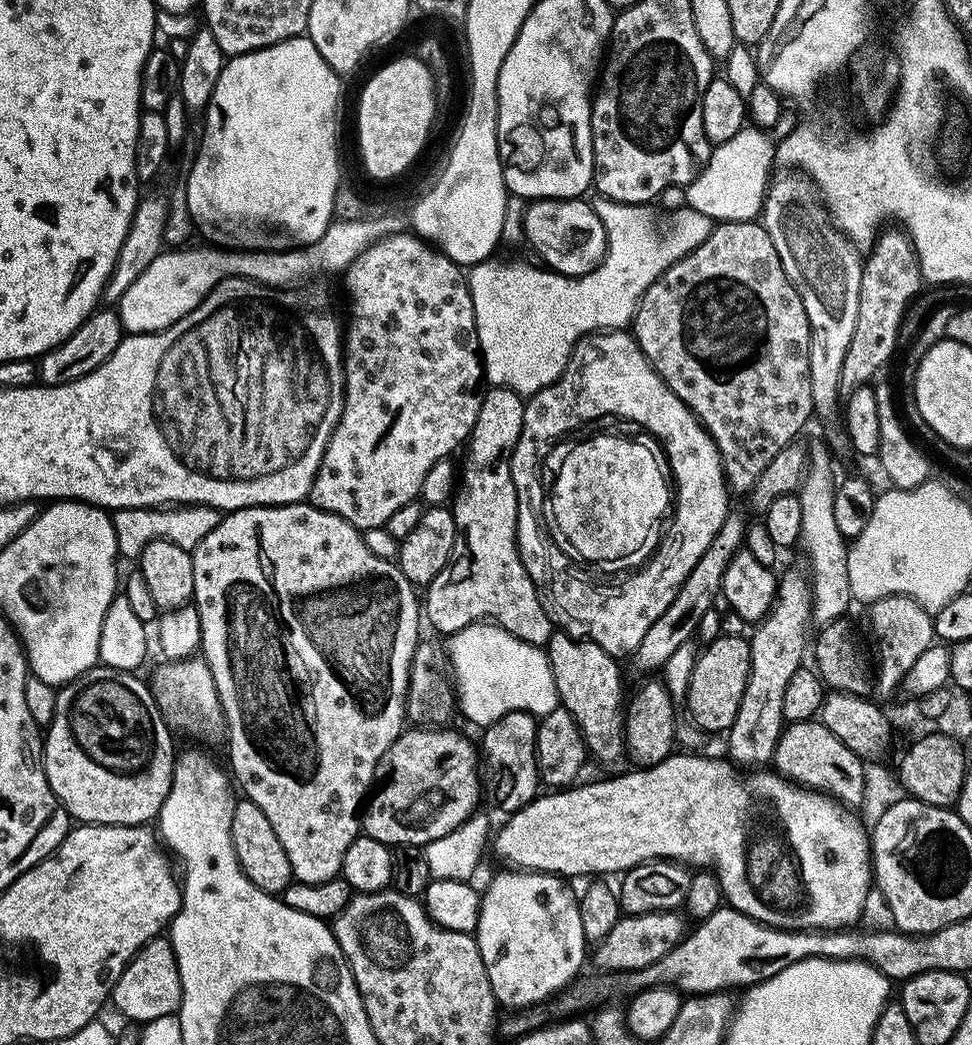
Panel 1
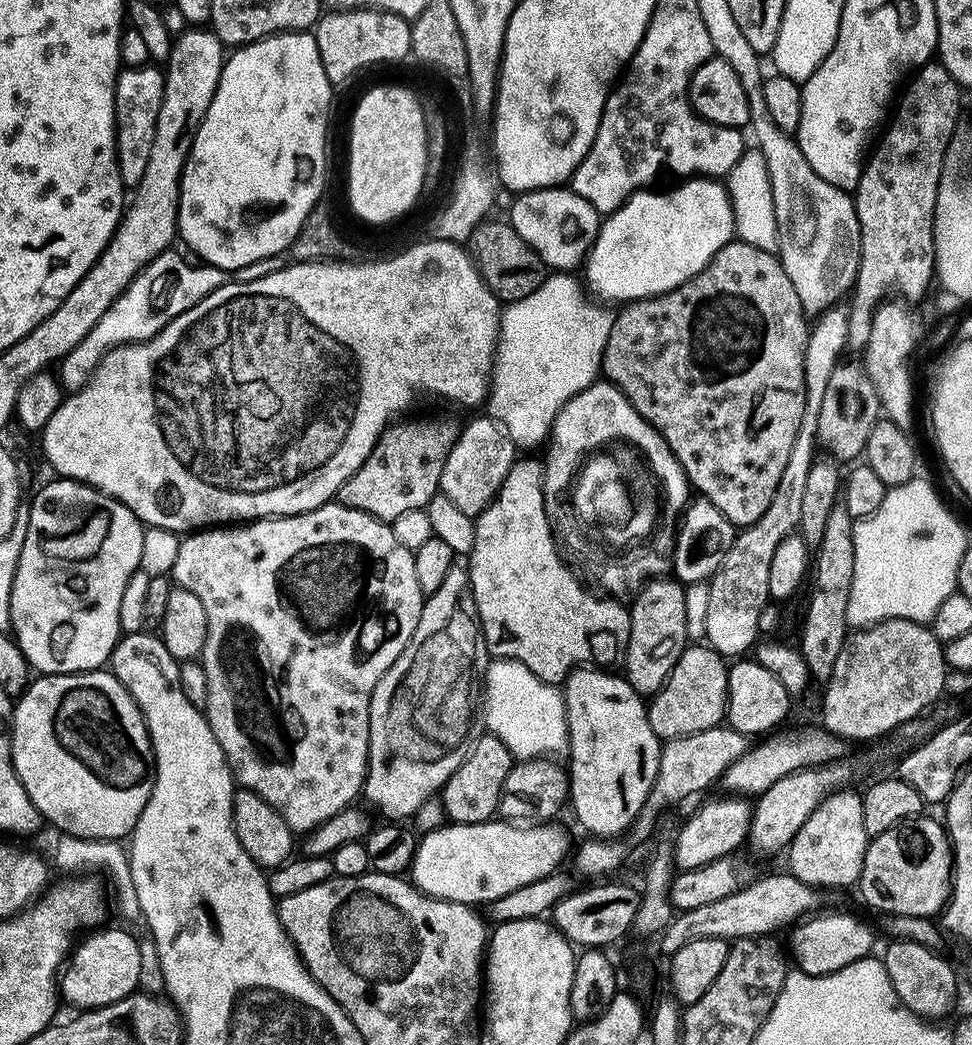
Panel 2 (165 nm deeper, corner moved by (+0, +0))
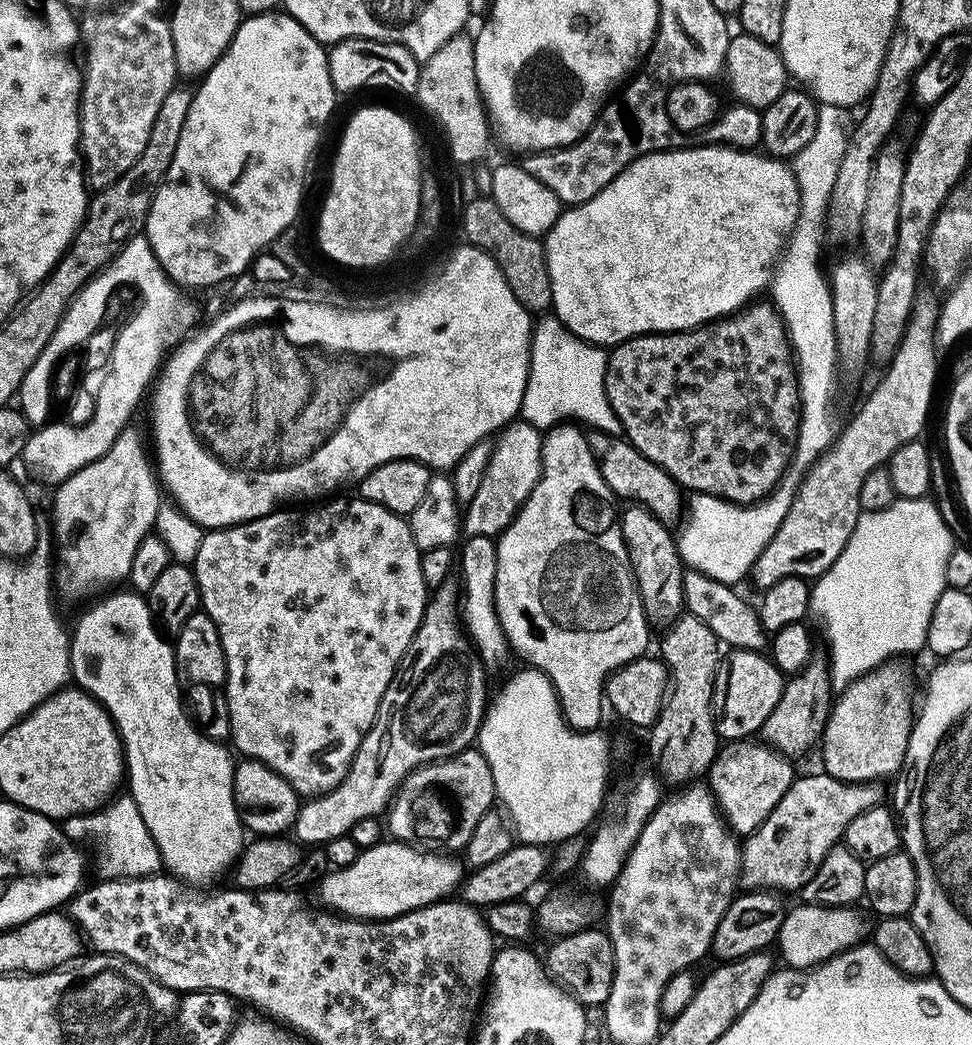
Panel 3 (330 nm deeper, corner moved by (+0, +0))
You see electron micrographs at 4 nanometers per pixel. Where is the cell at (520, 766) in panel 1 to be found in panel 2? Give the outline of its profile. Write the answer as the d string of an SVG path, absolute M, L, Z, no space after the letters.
M481 735L480 741L464 761L464 764L452 775L445 786L442 799L452 824L480 824L491 821L497 815L502 797L505 795L504 783L512 773L514 757L509 745L502 743L499 735Z

